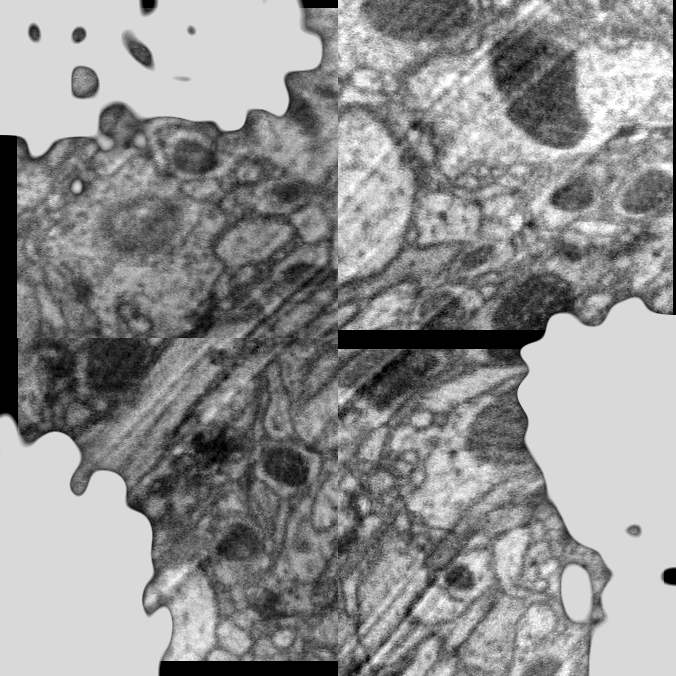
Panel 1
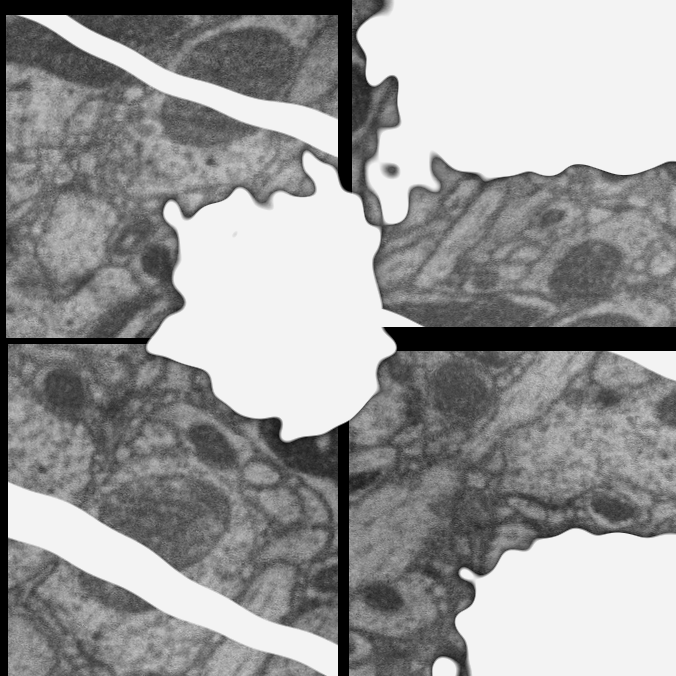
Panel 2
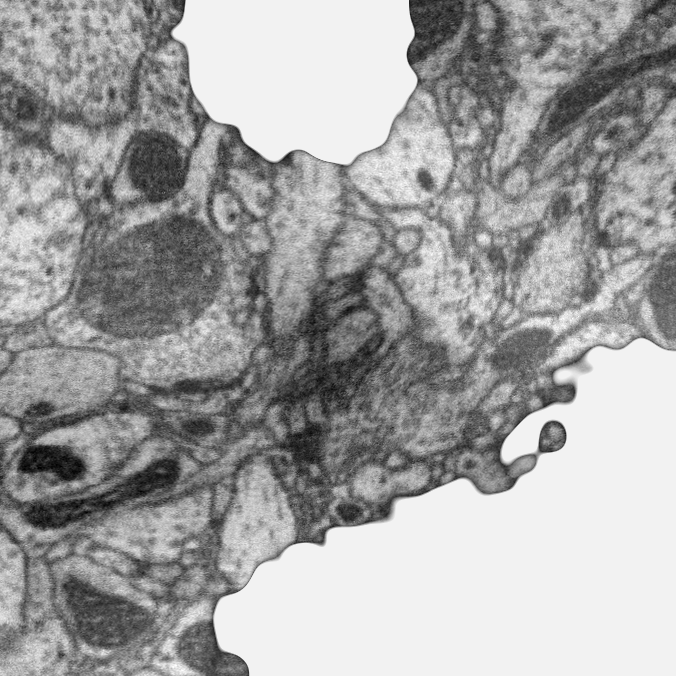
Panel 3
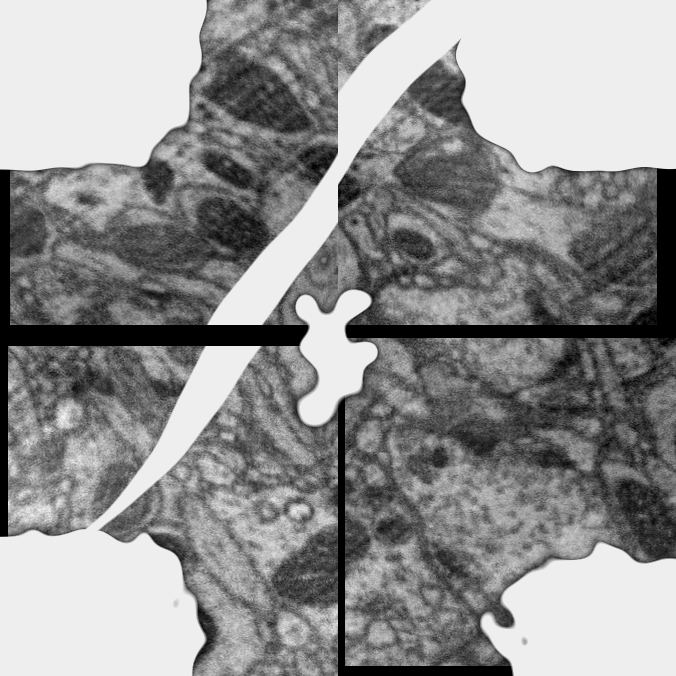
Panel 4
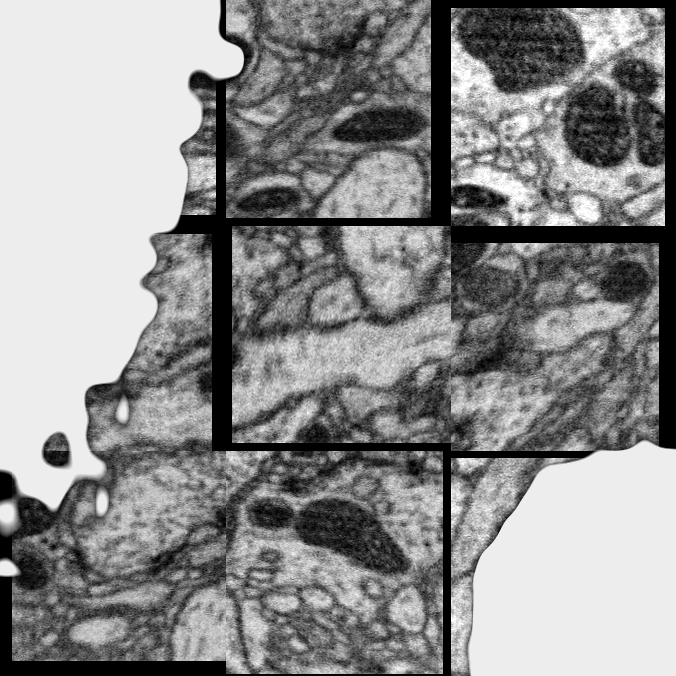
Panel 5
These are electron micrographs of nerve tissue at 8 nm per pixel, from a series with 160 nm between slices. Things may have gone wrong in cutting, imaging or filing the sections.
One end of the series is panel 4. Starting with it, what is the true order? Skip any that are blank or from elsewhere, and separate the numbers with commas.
4, 5, 1, 2, 3

